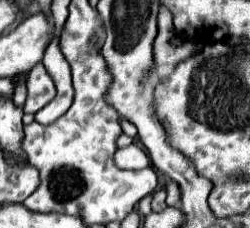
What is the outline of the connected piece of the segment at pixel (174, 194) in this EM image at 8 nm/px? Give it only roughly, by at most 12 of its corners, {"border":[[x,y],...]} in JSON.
{"border":[[172,180],[166,184],[166,204],[178,208],[180,188]]}

